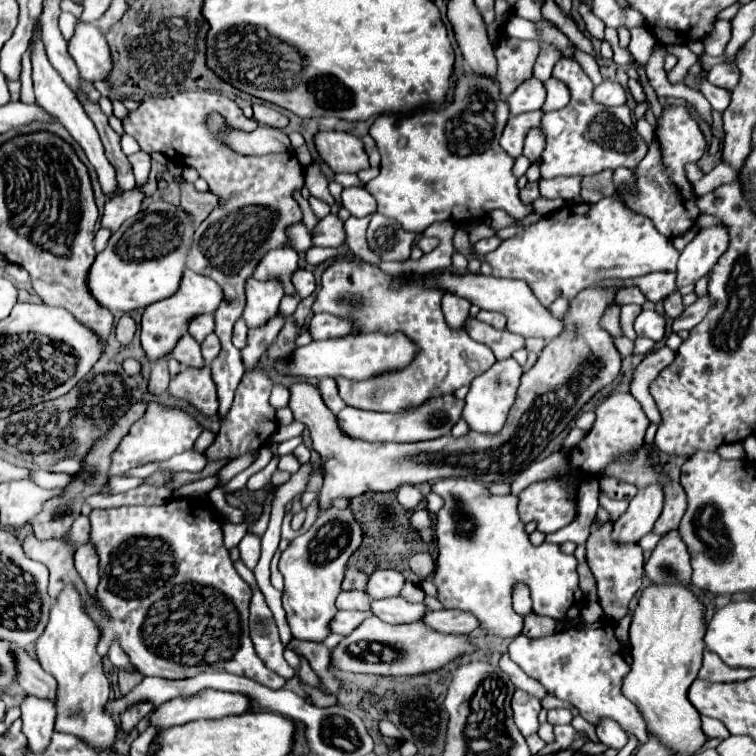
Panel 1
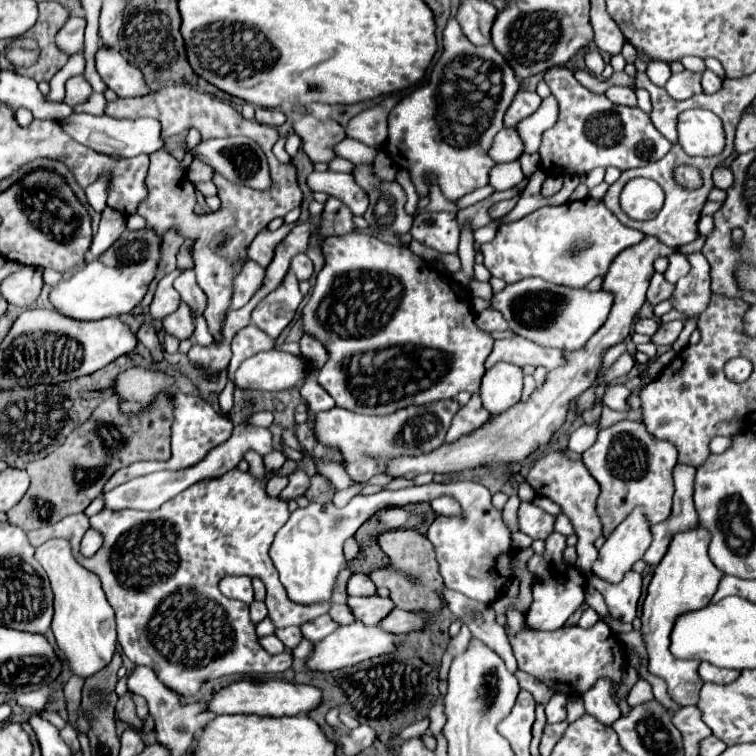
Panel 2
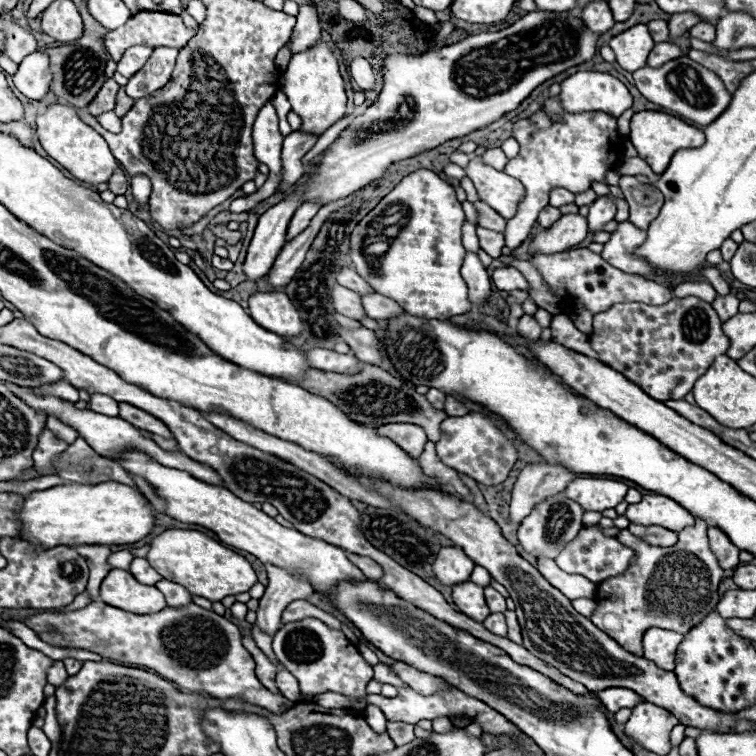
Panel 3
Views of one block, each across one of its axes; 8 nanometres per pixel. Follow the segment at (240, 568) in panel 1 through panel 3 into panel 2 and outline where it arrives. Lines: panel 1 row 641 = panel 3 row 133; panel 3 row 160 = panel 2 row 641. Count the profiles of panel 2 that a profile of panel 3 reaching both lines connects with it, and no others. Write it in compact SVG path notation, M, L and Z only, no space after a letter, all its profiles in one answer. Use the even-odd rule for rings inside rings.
M266 636L266 638L260 640L260 644L262 644L262 648L268 650L270 654L280 654L280 652L286 650L286 646L284 646L276 636Z

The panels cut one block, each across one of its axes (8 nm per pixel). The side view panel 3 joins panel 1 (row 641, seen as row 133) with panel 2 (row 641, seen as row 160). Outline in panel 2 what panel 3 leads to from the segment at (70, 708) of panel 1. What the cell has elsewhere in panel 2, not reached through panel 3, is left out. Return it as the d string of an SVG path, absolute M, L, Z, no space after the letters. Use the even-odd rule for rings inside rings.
M66 538L46 540L36 548L36 560L46 570L54 592L54 620L52 630L60 650L66 654L74 674L88 678L102 670L116 650L116 624L114 610L106 600L100 578L88 572L72 554L72 546Z

